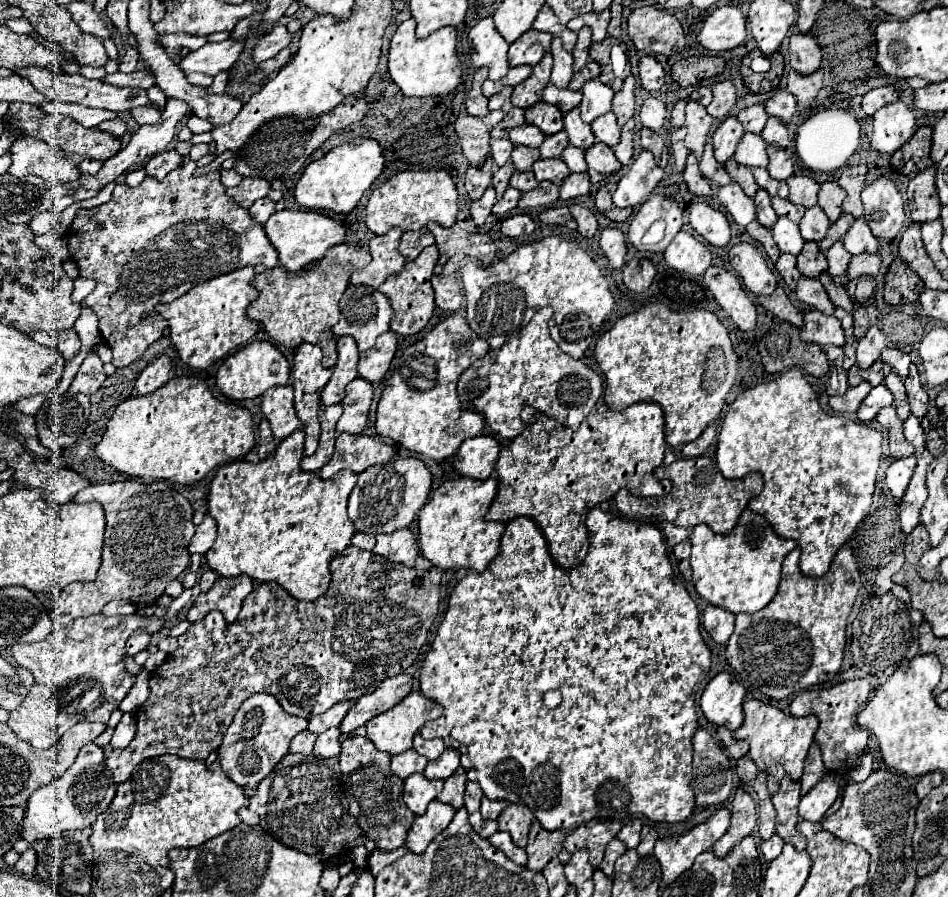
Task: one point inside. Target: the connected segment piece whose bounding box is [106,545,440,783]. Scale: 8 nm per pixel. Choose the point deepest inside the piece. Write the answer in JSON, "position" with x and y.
{"position":[372,622]}

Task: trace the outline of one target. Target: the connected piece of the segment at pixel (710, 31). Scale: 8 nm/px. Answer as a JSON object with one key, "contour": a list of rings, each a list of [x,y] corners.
{"contour":[[[718,7],[714,9],[698,35],[698,41],[708,51],[730,51],[746,43],[746,19],[736,7]]]}

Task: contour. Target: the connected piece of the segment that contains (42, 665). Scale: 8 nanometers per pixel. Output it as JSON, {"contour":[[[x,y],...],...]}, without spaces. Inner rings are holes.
{"contour":[[[192,588],[175,598],[163,618],[142,617],[138,613],[126,617],[106,617],[102,613],[88,619],[76,619],[70,625],[52,621],[52,633],[38,643],[14,645],[14,659],[34,675],[34,687],[24,697],[22,705],[10,713],[10,729],[36,749],[48,749],[72,725],[84,721],[108,723],[110,713],[118,709],[122,699],[132,689],[136,677],[124,665],[126,639],[136,629],[157,633],[192,597]]]}

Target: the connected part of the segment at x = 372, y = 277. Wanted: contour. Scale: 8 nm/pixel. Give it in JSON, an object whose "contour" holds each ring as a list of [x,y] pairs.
{"contour":[[[394,227],[386,235],[372,237],[370,239],[372,261],[364,269],[352,273],[350,283],[352,285],[378,287],[378,285],[382,285],[386,281],[386,277],[398,273],[404,267],[404,263],[406,263],[406,259],[398,251],[400,235],[402,235],[402,229]]]}

